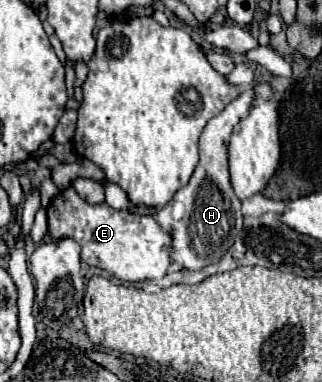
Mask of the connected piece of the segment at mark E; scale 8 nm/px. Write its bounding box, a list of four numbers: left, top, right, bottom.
[47,186,171,282]

